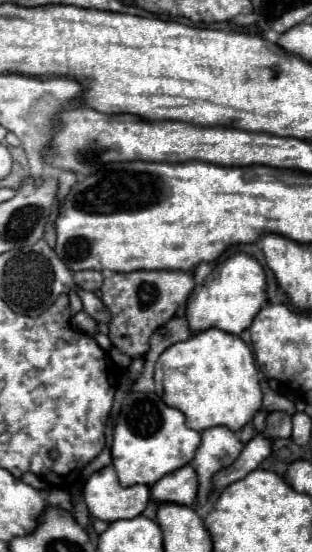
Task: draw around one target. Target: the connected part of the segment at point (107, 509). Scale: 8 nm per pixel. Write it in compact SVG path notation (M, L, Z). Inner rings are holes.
M112 465L94 473L84 485L84 501L90 515L108 523L142 515L148 499L150 489L146 485L122 487Z

